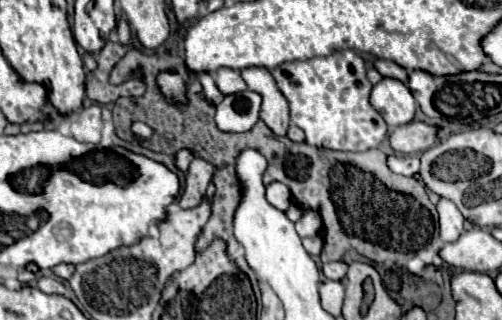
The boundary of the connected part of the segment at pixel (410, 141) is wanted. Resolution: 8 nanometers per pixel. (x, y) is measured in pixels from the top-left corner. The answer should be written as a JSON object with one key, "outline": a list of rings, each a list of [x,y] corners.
{"outline":[[[410,121],[406,125],[394,127],[390,133],[392,151],[398,155],[426,151],[436,141],[438,141],[438,125],[430,125],[424,121]]]}

